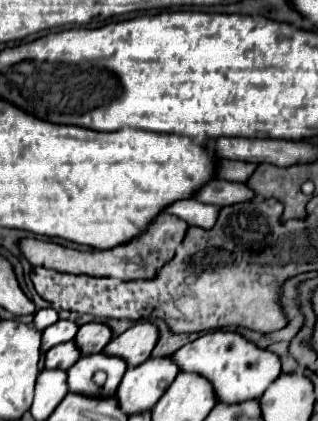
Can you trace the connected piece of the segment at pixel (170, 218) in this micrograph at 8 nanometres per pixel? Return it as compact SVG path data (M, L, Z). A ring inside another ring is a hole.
M162 213L144 235L134 239L134 243L126 243L110 251L76 251L76 249L68 249L58 243L40 241L40 239L22 239L20 249L34 267L46 267L62 273L78 273L78 275L92 275L92 277L114 277L122 281L154 279L158 269L174 259L176 247L182 243L186 229L188 229L186 221L174 215Z

